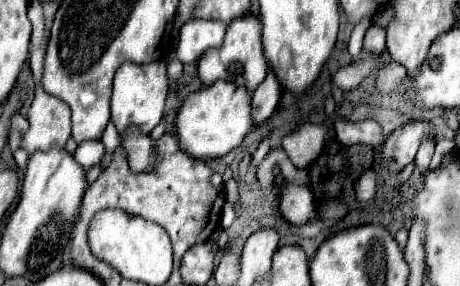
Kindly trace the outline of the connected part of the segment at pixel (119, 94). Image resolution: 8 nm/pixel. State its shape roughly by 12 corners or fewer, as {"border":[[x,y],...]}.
{"border":[[166,61],[126,63],[114,77],[112,123],[148,135],[162,119]]}

